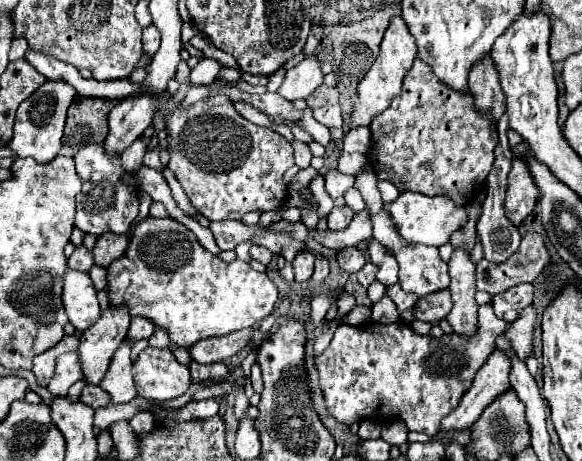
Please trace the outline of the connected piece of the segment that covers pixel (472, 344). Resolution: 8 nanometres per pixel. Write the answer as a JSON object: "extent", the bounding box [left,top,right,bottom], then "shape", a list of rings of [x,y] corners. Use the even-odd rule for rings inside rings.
{"extent":[318,305,508,437],"shape":[[[492,305],[478,309],[478,333],[474,337],[448,335],[448,357],[444,339],[418,335],[408,323],[370,323],[358,327],[340,325],[332,343],[318,355],[320,387],[324,391],[330,415],[348,426],[355,422],[400,419],[410,431],[434,437],[442,417],[458,407],[458,401],[470,387],[478,367],[494,351],[496,337],[506,331],[508,323],[498,319]]]}

